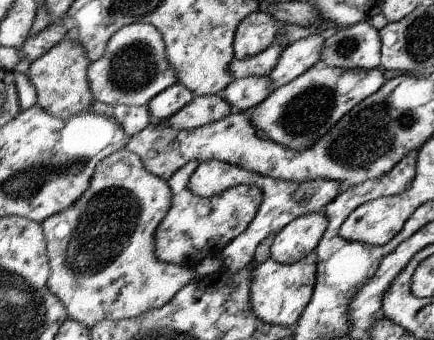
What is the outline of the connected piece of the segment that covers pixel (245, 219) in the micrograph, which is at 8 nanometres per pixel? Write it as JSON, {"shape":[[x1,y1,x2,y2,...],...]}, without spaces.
{"shape":[[201,160,189,161,167,182,174,194,170,213,163,218,155,234,155,254,159,261,190,266,209,256,218,256,239,234,250,228,261,209,263,195,257,186,240,184,222,193,201,198,190,189,190,178,198,169]]}

